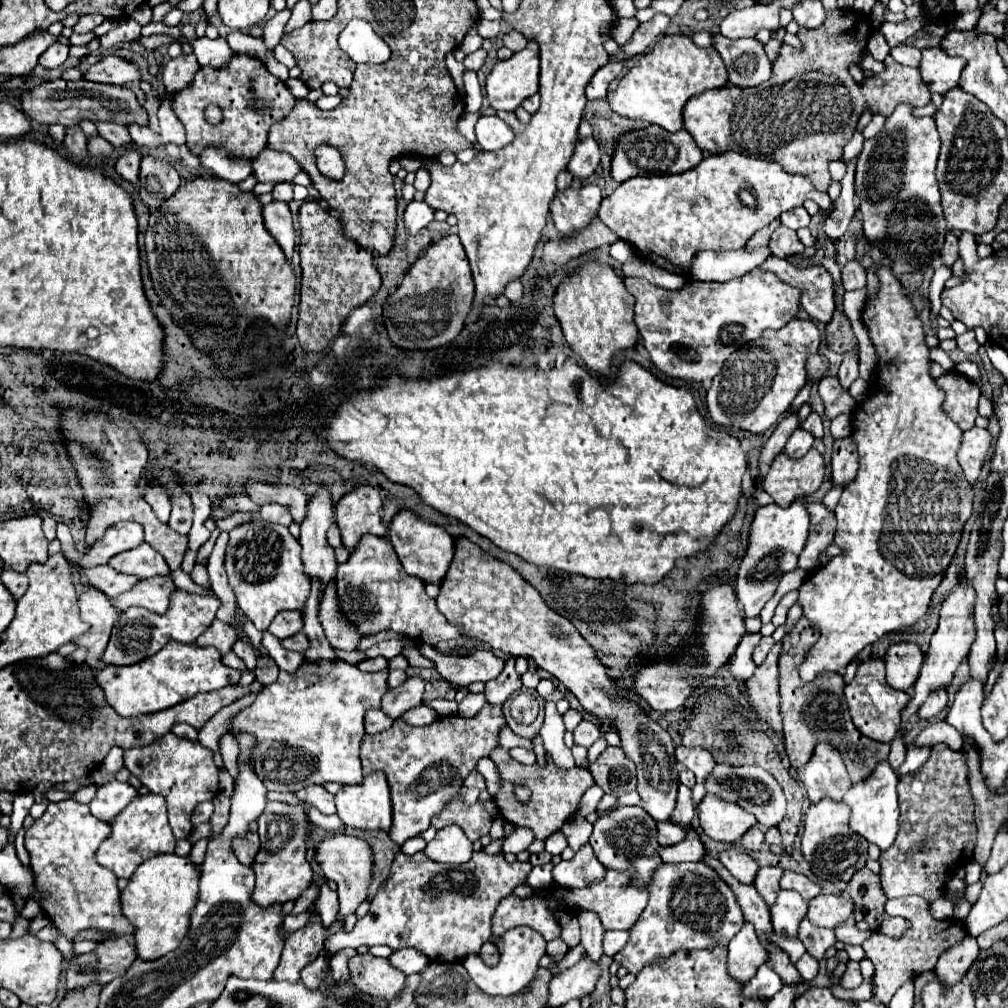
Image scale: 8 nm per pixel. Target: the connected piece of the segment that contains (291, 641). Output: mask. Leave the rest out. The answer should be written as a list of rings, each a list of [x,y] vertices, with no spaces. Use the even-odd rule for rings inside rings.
[[[299,632],[299,634],[295,634],[295,636],[287,638],[287,640],[281,640],[281,646],[283,646],[283,648],[287,648],[287,650],[305,652],[305,650],[309,648],[309,638],[307,638],[303,632]]]

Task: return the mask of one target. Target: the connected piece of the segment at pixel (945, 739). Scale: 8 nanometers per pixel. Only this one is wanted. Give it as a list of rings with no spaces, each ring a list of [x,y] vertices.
[[[939,720],[939,722],[929,722],[929,726],[921,730],[921,734],[913,740],[913,744],[919,748],[947,744],[951,750],[961,750],[963,738],[951,724],[947,724],[945,720]]]

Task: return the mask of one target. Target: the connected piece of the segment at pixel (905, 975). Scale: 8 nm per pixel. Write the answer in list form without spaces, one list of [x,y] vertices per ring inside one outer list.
[[[905,896],[905,898],[895,898],[887,902],[887,912],[897,912],[897,916],[903,916],[909,922],[907,934],[899,938],[891,938],[887,934],[871,932],[871,936],[861,944],[867,958],[875,964],[875,976],[873,976],[873,986],[875,986],[875,1002],[889,1004],[893,994],[909,980],[915,978],[917,974],[925,970],[933,970],[939,954],[943,954],[947,948],[953,944],[961,942],[965,932],[957,920],[933,920],[929,914],[927,900],[919,896]]]

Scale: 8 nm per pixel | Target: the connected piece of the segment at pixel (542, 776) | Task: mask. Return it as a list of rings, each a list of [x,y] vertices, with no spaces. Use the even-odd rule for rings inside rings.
[[[499,748],[499,750],[493,750],[489,754],[489,758],[495,762],[497,766],[497,774],[499,774],[499,792],[495,794],[495,804],[501,812],[501,816],[511,822],[513,826],[523,826],[523,828],[529,828],[533,832],[533,836],[537,840],[545,840],[547,836],[551,836],[553,832],[561,830],[561,826],[565,824],[565,820],[569,816],[573,816],[579,808],[579,800],[583,796],[583,792],[595,784],[595,780],[591,778],[591,772],[587,768],[571,768],[571,770],[563,770],[563,768],[557,768],[553,762],[551,762],[551,756],[545,754],[547,758],[547,766],[545,768],[539,768],[539,766],[525,766],[521,770],[517,770],[509,782],[505,784],[503,788],[503,762],[513,762],[513,758],[509,756],[509,752],[505,748]],[[513,784],[523,784],[527,788],[531,788],[531,802],[527,806],[521,806],[513,794],[511,794],[511,786]]]

